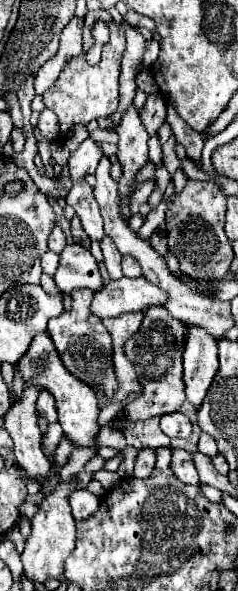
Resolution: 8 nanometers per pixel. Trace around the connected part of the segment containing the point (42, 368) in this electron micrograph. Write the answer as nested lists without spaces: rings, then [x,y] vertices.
[[[48,332],[38,334],[28,352],[24,354],[24,358],[16,364],[16,368],[22,372],[24,382],[34,382],[46,390],[52,392],[52,396],[56,398],[56,408],[58,408],[58,422],[64,428],[64,436],[68,438],[68,442],[74,448],[98,448],[96,436],[100,432],[100,424],[98,424],[98,400],[94,390],[90,390],[90,386],[86,386],[84,382],[80,382],[78,378],[74,378],[62,364],[62,360],[58,358],[58,352],[48,336]]]

